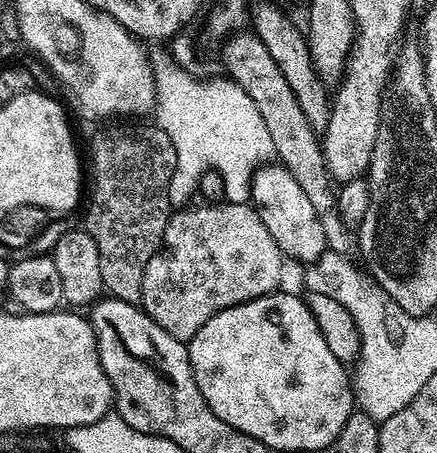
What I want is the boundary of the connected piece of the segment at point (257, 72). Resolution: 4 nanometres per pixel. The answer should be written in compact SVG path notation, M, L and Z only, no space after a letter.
M250 31L229 36L224 47L222 61L225 74L246 91L257 107L270 134L273 154L290 171L291 177L297 180L306 199L313 204L318 219L328 217L328 196L334 192L334 187L325 167L320 137L309 123L302 107L298 107L297 96L290 90L278 63L271 58L266 45Z

